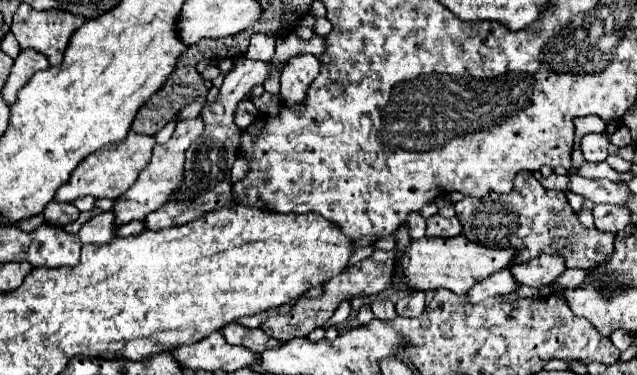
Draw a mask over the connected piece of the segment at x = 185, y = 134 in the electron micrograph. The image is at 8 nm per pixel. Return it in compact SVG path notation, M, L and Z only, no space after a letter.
M189 118L189 120L181 120L171 136L169 142L165 144L155 144L153 146L153 156L149 160L149 164L141 170L137 182L115 200L113 206L113 214L115 214L115 224L129 224L133 220L143 220L145 214L157 210L161 204L165 204L165 200L169 198L169 192L173 192L173 188L177 188L177 184L181 184L181 176L183 176L183 164L185 164L185 150L189 148L189 144L201 136L203 132L203 120L201 118Z

